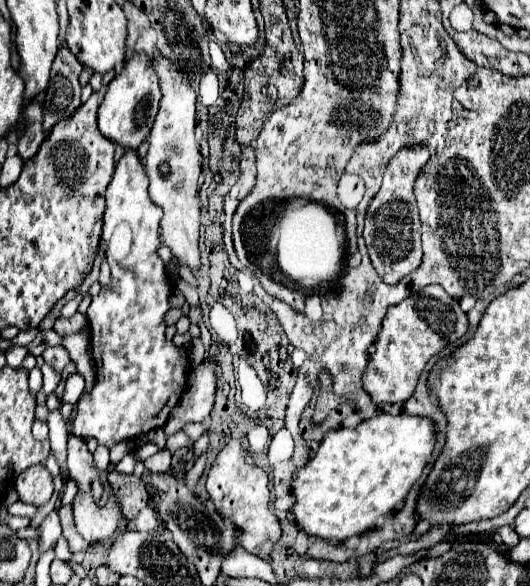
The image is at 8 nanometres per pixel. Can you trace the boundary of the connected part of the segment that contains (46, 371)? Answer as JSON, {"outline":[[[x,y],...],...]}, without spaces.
{"outline":[[[48,364],[42,366],[42,374],[44,374],[44,386],[42,386],[42,390],[44,390],[46,396],[50,396],[50,394],[54,392],[54,388],[58,386],[60,376],[58,376],[58,372],[56,372],[54,368],[50,368]]]}

